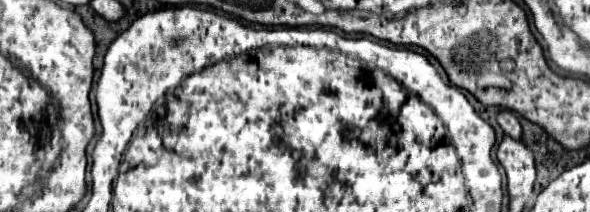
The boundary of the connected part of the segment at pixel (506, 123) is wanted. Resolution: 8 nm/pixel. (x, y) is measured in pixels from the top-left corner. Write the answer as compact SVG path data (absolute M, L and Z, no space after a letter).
M500 110L498 124L500 124L500 128L504 130L506 136L510 136L514 140L522 138L522 126L520 126L520 122L516 120L516 116L510 110Z

